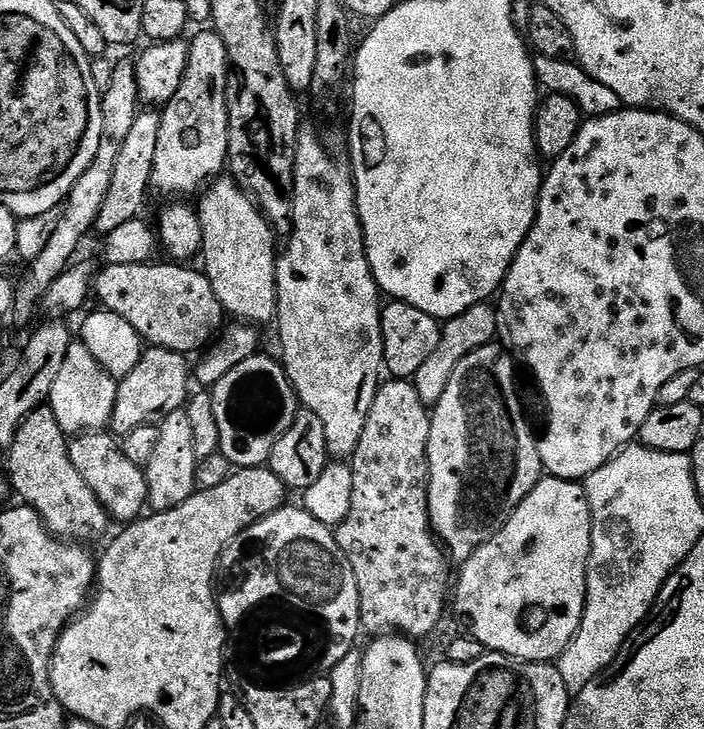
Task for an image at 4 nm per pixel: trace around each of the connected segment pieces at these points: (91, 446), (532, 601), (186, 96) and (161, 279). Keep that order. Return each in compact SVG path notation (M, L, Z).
M107 431L81 432L68 441L70 462L86 478L86 486L94 490L98 502L107 510L113 521L135 522L145 515L148 508L148 483L144 477L144 468L134 466L126 458L121 441Z
M545 475L526 494L526 498L510 514L510 518L503 524L496 535L491 536L476 553L463 561L460 577L454 580L454 600L456 596L456 612L468 623L467 635L472 636L489 652L501 652L504 656L511 656L513 660L525 662L556 662L560 655L570 646L578 626L582 622L582 614L586 606L586 574L588 573L588 559L592 549L592 515L588 505L588 495L584 493L583 483L574 480L559 480L557 476Z
M200 30L196 37L191 38L188 45L189 62L185 77L182 78L182 84L178 87L178 92L174 94L171 101L162 108L160 117L160 129L158 130L158 150L154 153L154 170L152 171L152 188L155 191L165 192L168 198L184 198L187 192L199 193L213 178L219 177L225 171L226 161L228 159L228 74L230 65L228 63L228 55L226 54L226 46L222 42L222 38L215 30Z
M176 262L109 264L93 280L93 295L107 311L118 314L138 330L151 347L170 349L185 356L201 351L223 327L226 311L203 271Z

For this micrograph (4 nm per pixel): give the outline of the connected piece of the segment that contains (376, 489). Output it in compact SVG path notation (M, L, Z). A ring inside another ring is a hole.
M408 378L385 379L374 394L370 414L366 414L364 431L368 434L358 438L350 457L354 474L350 514L346 514L344 521L334 529L334 535L338 546L349 558L360 587L360 627L365 633L399 634L409 638L428 636L444 616L444 599L450 596L450 560L428 523L428 439L431 425L429 405L418 398L415 383ZM372 432L408 432L408 436L372 436Z

